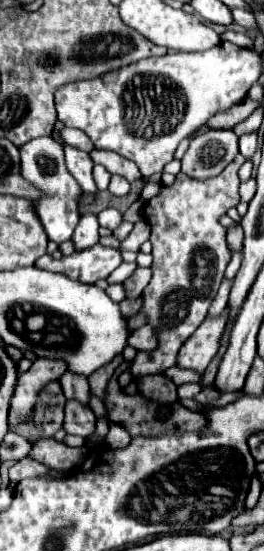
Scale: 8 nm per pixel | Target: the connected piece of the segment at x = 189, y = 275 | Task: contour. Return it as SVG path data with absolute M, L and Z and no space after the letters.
M236 156L224 172L214 178L196 180L184 172L176 174L176 182L160 190L156 198L144 204L144 220L152 228L152 280L144 288L142 312L148 314L148 324L158 330L158 350L138 352L132 364L132 376L158 374L176 364L180 346L194 334L208 314L208 308L224 278L224 270L230 262L230 250L226 246L226 228L218 218L228 208L238 206L238 168L246 162L244 156Z

